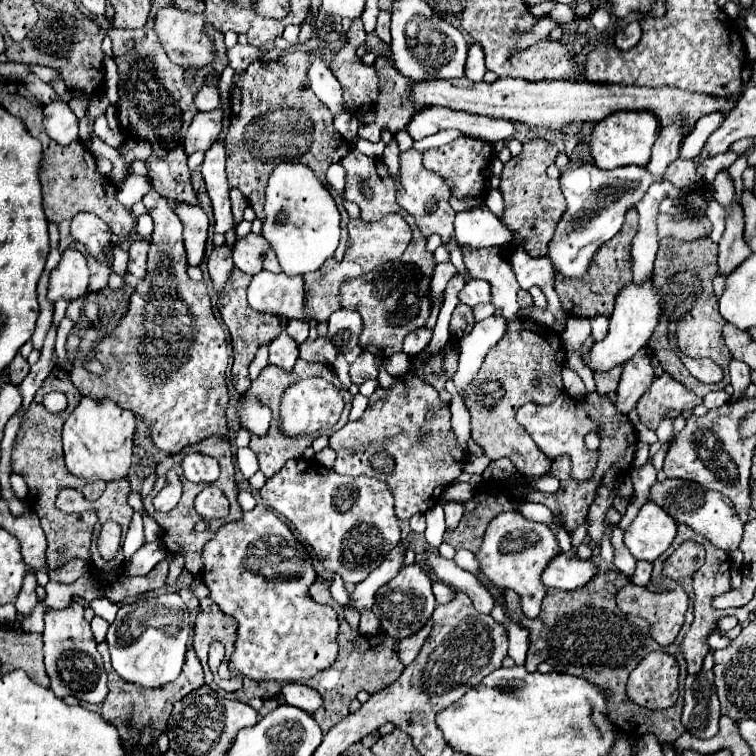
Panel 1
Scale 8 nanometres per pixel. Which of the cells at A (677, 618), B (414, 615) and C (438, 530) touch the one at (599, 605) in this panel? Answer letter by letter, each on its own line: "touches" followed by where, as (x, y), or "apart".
A: touches (676, 636)
B: apart
C: apart

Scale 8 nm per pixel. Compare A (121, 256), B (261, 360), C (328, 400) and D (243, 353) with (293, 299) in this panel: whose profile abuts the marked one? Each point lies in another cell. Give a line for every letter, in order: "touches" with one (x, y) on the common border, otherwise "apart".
A: apart
B: apart
C: apart
D: touches (250, 304)

